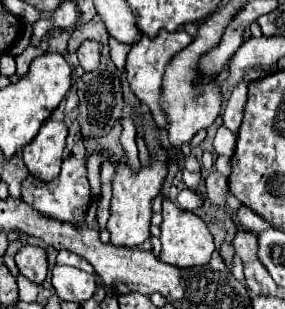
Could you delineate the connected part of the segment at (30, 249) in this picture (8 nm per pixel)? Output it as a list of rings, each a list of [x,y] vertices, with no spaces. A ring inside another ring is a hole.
[[[22,246],[16,256],[16,266],[18,270],[34,284],[42,284],[44,278],[46,278],[46,272],[48,272],[48,262],[46,262],[46,252],[38,246]]]

